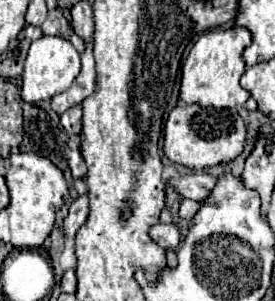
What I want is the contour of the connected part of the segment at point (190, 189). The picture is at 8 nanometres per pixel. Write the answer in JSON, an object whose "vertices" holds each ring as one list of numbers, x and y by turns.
{"vertices":[[192,172,192,174,184,174,184,176,176,176,170,178,168,184,184,198,196,200,200,202,200,198,204,198,204,194,208,194,208,190,212,190,216,178,206,174,206,172]]}

